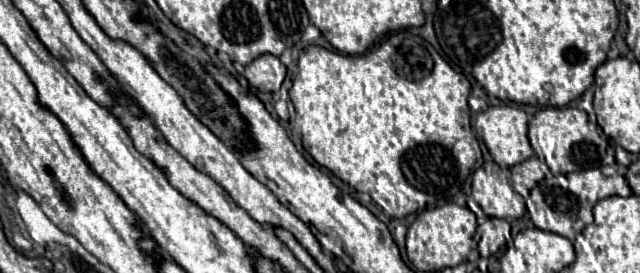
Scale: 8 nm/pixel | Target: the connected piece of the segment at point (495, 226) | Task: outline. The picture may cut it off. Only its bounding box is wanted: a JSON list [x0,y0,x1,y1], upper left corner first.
[467,191,512,257]

